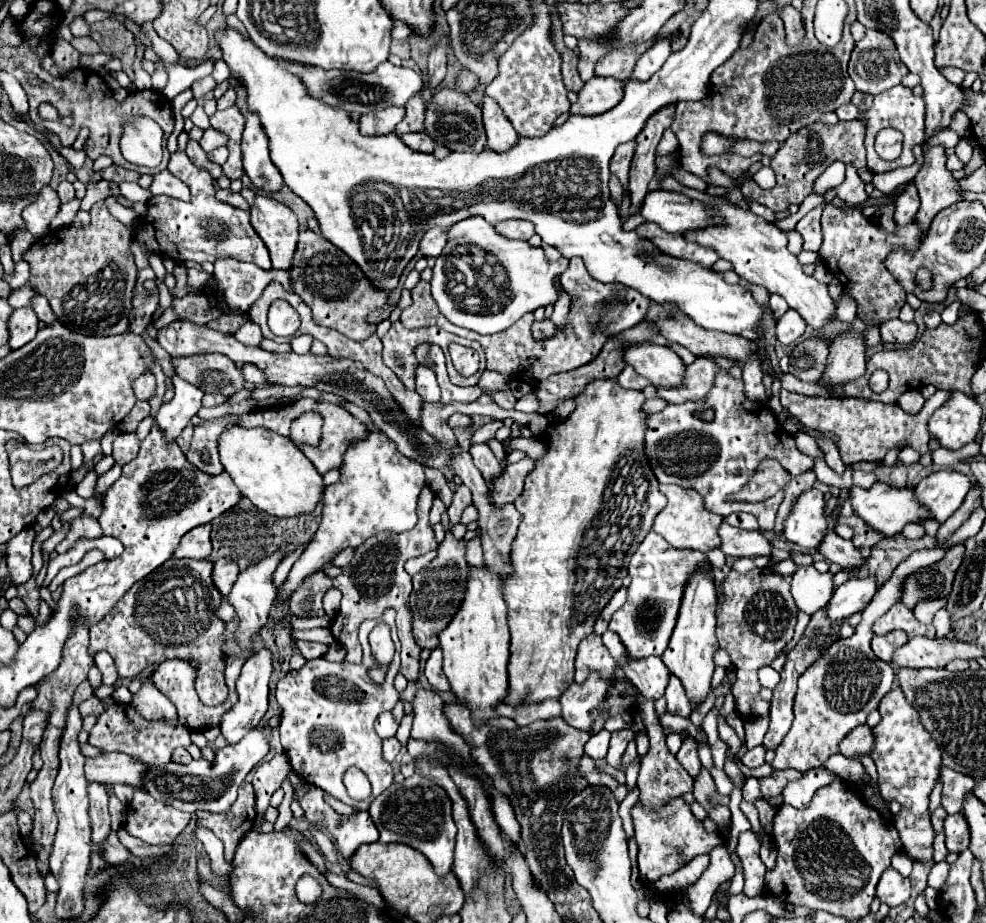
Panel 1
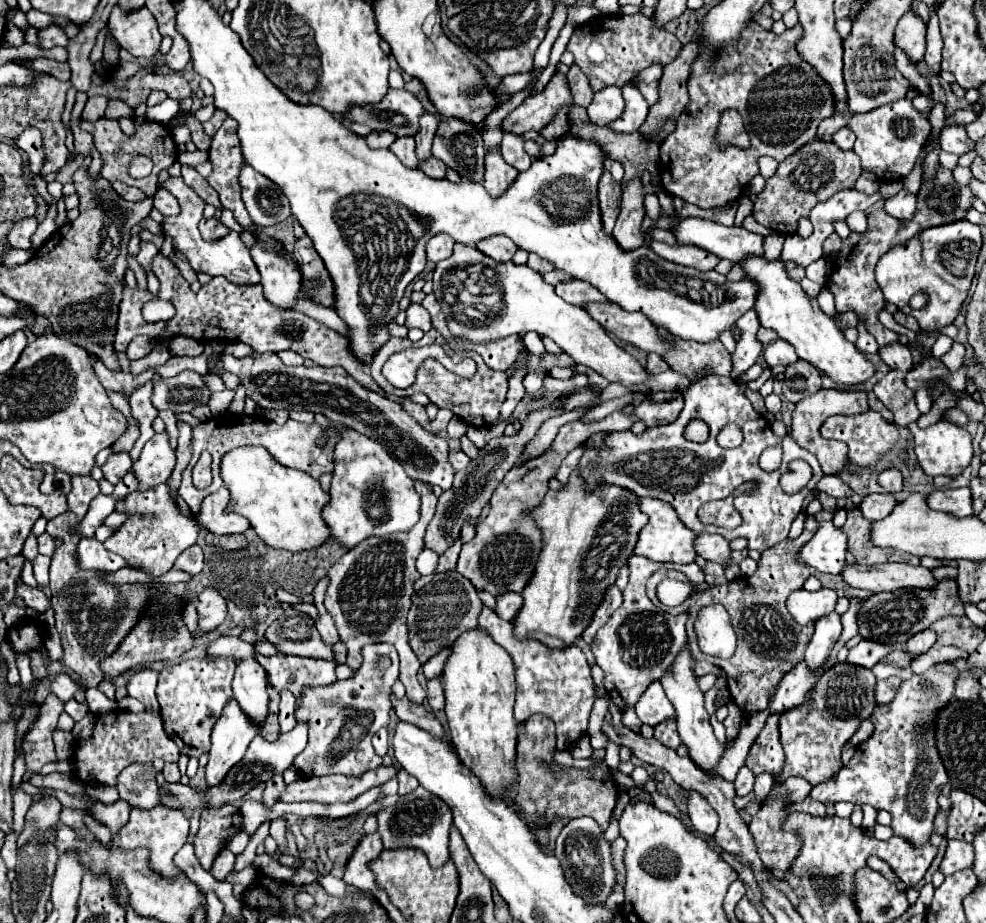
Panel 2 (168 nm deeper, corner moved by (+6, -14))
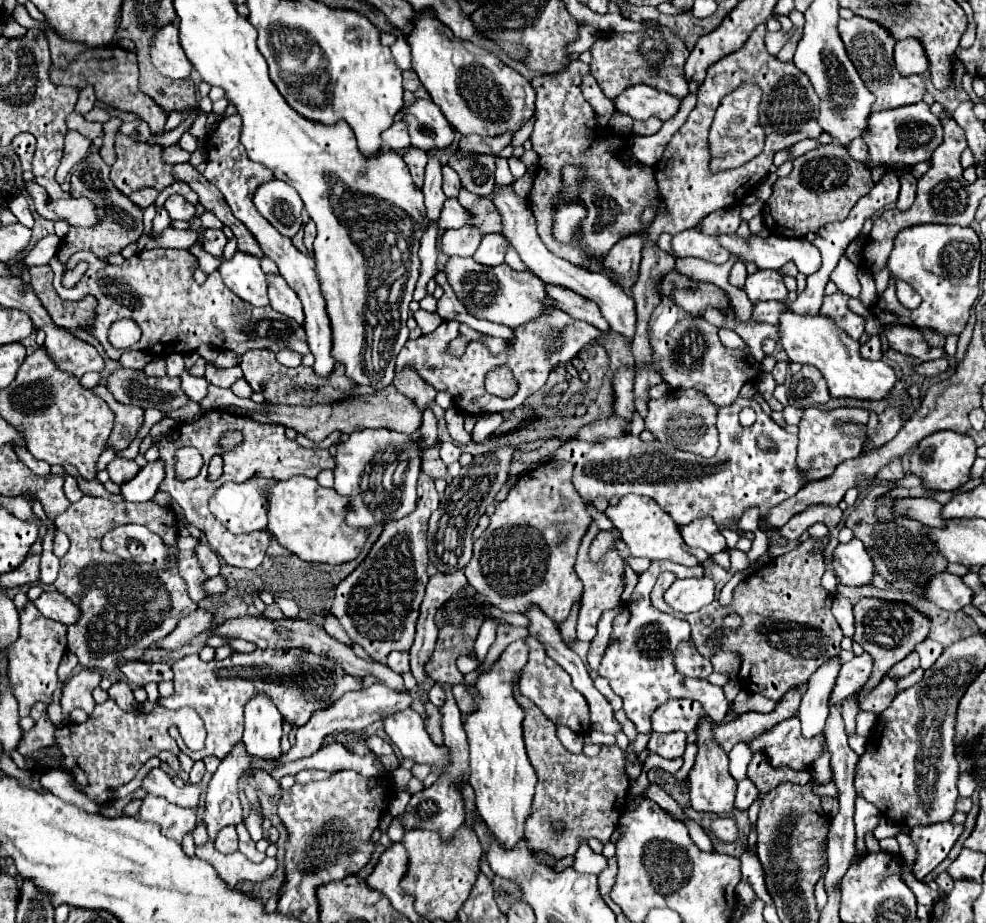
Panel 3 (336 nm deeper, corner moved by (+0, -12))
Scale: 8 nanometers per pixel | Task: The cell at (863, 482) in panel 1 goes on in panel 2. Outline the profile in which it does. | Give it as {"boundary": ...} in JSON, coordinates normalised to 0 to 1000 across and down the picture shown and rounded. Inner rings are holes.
{"boundary":[[[878,535],[870,546],[870,550],[878,563],[890,563],[901,559],[907,546],[909,546],[909,537],[905,535]]]}

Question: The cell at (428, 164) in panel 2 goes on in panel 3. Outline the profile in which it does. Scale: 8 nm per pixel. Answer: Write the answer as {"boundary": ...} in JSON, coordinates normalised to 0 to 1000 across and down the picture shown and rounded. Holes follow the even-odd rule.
{"boundary":[[[448,180],[448,189],[450,189],[450,210],[452,210],[452,215],[465,215],[465,208],[467,208],[465,189],[456,180]]]}

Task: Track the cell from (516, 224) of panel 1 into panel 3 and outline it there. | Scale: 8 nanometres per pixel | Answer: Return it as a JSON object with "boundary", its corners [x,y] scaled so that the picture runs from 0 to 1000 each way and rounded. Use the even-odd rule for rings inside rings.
{"boundary":[[[493,254],[489,258],[487,269],[483,271],[483,275],[479,277],[485,286],[491,288],[505,288],[511,284],[511,275],[513,275],[513,258],[507,254]]]}

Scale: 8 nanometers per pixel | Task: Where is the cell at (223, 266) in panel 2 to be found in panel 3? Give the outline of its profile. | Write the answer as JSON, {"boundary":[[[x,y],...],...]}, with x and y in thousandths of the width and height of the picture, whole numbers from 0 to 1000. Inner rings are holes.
{"boundary":[[[239,273],[235,282],[223,282],[223,299],[239,321],[243,321],[256,332],[272,332],[270,297],[266,295],[264,282],[260,277]]]}

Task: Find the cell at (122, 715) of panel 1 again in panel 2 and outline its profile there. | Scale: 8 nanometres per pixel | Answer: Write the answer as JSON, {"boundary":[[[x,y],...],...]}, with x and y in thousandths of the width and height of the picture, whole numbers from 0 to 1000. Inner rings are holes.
{"boundary":[[[110,771],[103,776],[97,776],[97,787],[95,795],[89,802],[79,802],[77,813],[73,819],[75,826],[75,841],[83,847],[101,847],[108,852],[118,849],[118,841],[136,826],[156,826],[162,821],[164,826],[181,826],[183,813],[170,800],[170,795],[164,789],[164,778],[162,774],[152,774],[152,771]]]}

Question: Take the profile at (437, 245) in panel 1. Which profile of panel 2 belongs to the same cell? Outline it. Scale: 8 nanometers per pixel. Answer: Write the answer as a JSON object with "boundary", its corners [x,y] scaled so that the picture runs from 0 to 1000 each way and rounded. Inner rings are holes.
{"boundary":[[[442,254],[432,264],[432,277],[434,277],[436,284],[444,286],[446,282],[456,280],[458,267],[460,267],[460,260],[454,254]]]}

